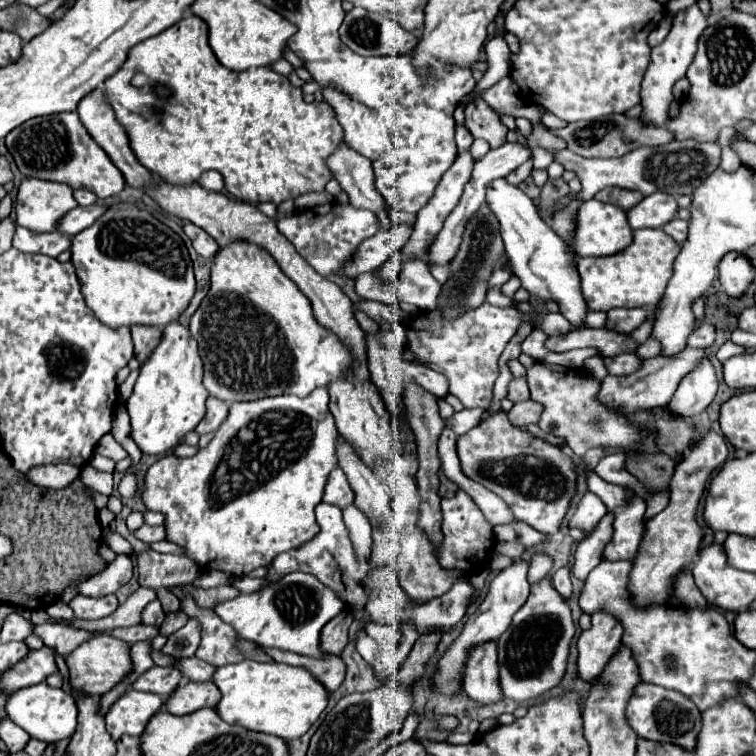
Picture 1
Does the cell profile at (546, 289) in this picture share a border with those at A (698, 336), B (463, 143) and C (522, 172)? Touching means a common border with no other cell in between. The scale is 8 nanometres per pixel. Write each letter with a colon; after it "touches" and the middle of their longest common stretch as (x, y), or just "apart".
A: apart
B: apart
C: touches (509, 183)

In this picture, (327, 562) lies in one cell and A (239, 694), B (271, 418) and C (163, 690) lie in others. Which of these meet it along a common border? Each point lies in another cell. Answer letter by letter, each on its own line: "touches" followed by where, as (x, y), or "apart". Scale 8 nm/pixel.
A: apart
B: touches (304, 542)
C: apart

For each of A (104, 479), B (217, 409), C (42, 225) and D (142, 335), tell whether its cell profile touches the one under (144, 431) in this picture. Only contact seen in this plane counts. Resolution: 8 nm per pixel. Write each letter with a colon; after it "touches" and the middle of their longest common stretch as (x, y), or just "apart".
A: apart
B: touches (204, 413)
C: apart
D: touches (156, 346)

